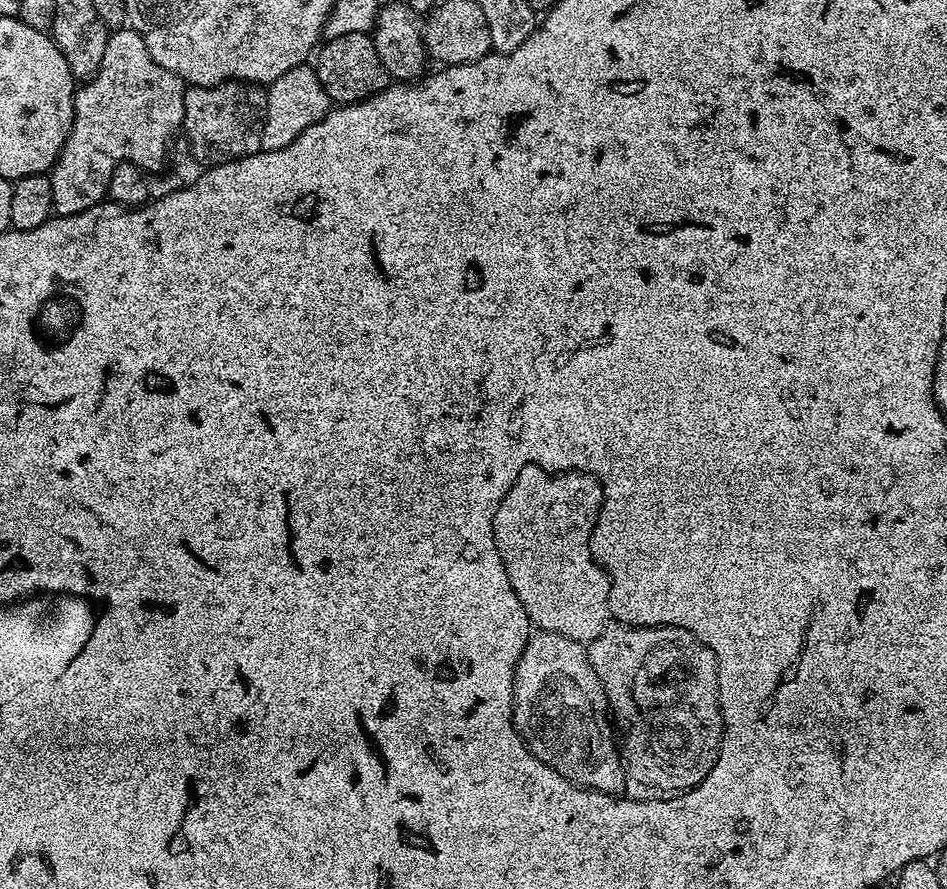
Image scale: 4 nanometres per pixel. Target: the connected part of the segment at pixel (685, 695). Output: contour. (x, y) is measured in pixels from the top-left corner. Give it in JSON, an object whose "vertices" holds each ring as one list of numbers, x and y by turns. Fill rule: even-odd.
{"vertices":[[619,622,604,629,604,632,587,645,588,657,600,680,616,680,612,692,656,692,656,724,684,724,684,744,666,746,656,744,656,776,648,768,648,786,664,794,679,794,697,789,709,779,710,770,717,767,716,759,722,751,725,739,724,717,720,706,718,678,714,675,716,659,707,646,694,633,685,628,634,628]]}

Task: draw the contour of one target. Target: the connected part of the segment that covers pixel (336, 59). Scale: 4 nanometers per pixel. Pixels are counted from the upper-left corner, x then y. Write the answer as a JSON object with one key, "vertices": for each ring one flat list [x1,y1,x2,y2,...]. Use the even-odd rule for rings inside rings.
{"vertices":[[368,32,342,34,331,37,324,43,319,45,318,51,315,53,317,56,314,67,318,82,322,82,322,90,326,90,329,101,340,106,356,104,388,87,390,83,388,71,382,58,378,58,378,50]]}

